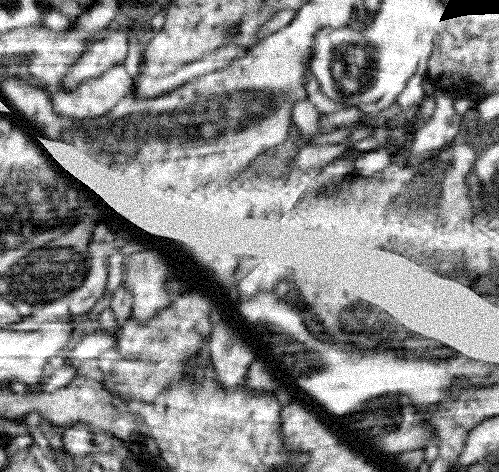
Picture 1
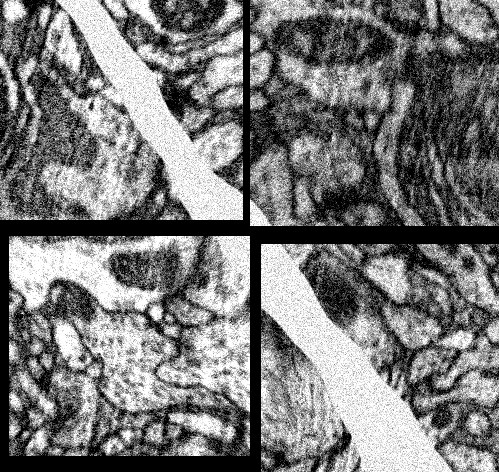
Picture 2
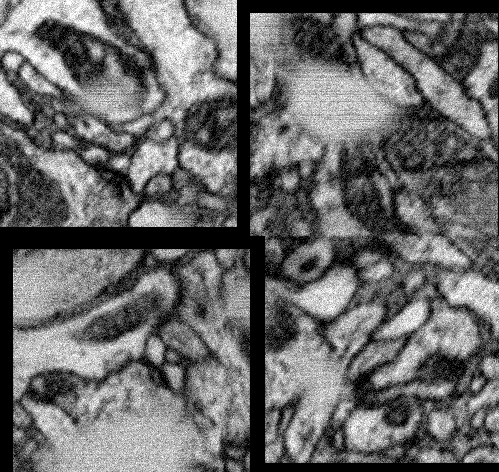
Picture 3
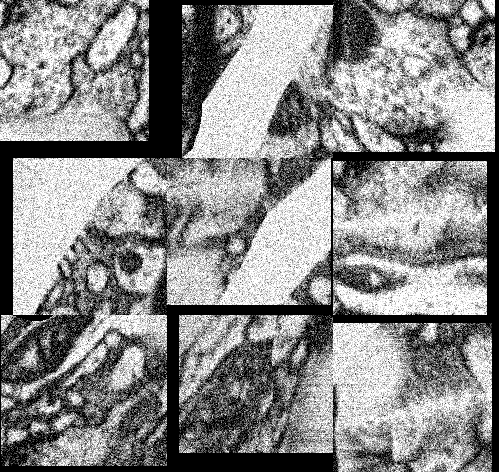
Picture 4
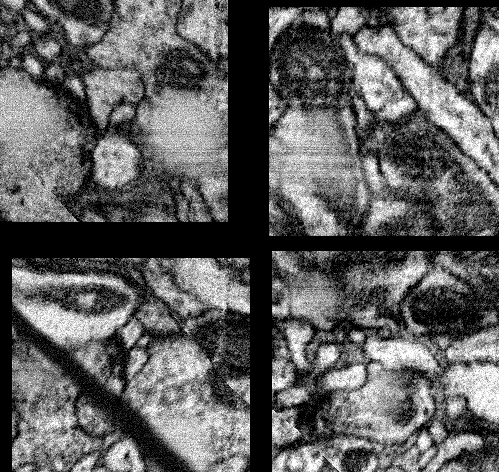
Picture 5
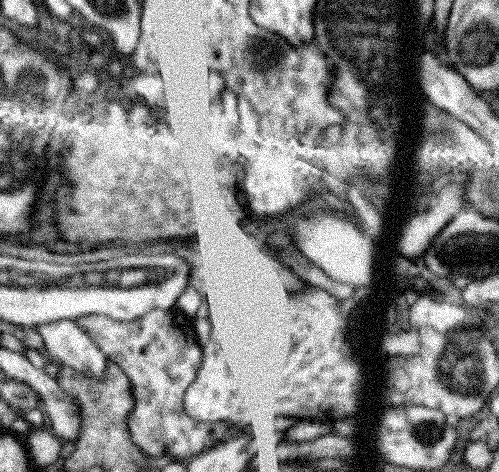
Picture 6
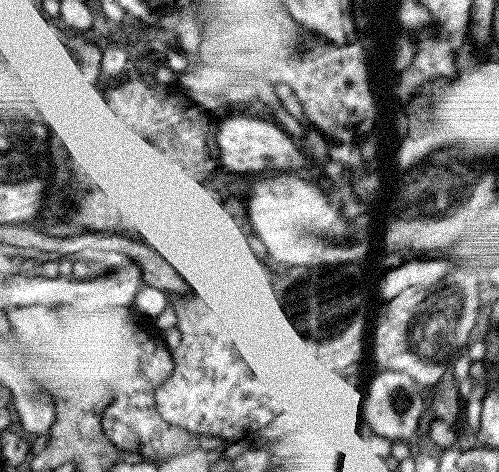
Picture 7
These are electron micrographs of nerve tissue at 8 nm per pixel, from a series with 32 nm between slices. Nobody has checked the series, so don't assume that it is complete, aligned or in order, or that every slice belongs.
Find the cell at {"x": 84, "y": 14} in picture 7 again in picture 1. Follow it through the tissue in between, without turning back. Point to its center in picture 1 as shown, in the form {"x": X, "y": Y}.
{"x": 439, "y": 130}

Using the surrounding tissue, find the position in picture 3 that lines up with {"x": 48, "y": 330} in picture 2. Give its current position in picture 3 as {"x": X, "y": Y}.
{"x": 32, "y": 420}

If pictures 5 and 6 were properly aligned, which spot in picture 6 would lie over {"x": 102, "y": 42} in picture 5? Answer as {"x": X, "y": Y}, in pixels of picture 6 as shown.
{"x": 139, "y": 45}

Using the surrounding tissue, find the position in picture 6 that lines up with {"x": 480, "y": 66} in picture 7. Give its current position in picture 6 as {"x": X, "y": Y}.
{"x": 436, "y": 77}

